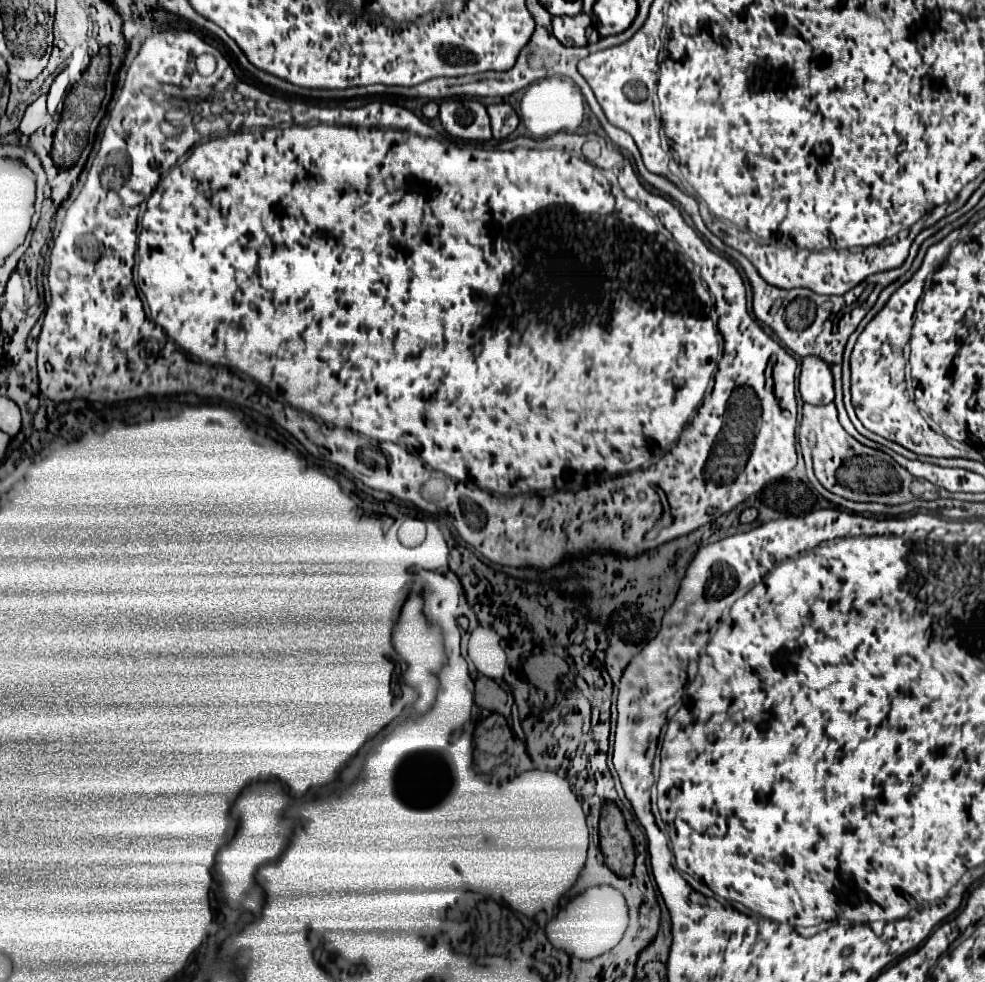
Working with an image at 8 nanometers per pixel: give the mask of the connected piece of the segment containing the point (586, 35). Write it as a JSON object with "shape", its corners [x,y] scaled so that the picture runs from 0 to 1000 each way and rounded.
{"shape":[[[585,14],[581,18],[566,16],[560,20],[560,35],[569,41],[573,47],[595,47],[599,43],[605,43],[609,37],[595,14]]]}

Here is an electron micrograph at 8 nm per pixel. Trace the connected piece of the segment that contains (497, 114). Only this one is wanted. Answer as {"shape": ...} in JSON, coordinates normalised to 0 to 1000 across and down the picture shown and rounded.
{"shape":[[[497,106],[495,116],[499,122],[499,137],[504,143],[512,143],[526,128],[526,116],[518,106]]]}

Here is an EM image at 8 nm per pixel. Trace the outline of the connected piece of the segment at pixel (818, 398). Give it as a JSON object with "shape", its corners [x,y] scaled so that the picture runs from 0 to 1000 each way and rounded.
{"shape":[[[828,363],[814,367],[812,401],[820,411],[841,411],[847,407],[847,385],[841,371]]]}

